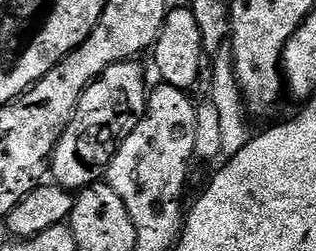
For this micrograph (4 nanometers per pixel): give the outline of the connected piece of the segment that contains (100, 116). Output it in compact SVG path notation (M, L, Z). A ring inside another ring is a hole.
M135 58L111 63L101 75L82 89L79 102L71 113L71 121L67 124L59 145L55 147L53 157L54 163L59 163L67 175L61 180L64 189L78 190L96 183L106 173L111 161L112 145L116 143L114 134L107 131L122 116L134 117L146 109L149 83L143 77L143 68L139 63Z

